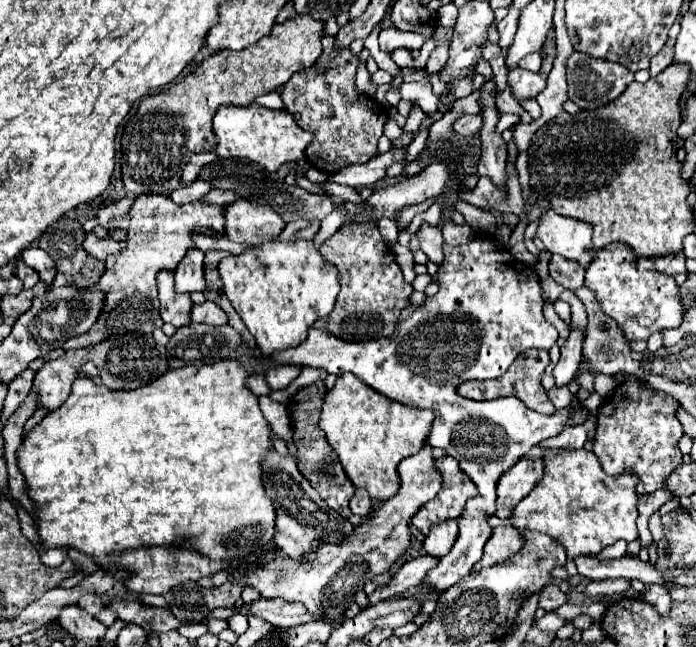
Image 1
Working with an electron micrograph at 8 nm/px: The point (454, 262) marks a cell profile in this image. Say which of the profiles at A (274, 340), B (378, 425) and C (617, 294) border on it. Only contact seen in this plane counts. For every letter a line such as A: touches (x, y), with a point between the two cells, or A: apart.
A: touches (291, 347)
B: touches (393, 399)
C: apart

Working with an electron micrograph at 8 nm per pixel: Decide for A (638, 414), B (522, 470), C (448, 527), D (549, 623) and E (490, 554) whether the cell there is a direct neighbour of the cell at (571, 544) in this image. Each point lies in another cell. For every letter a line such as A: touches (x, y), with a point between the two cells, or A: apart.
A: touches (617, 475)
B: touches (531, 490)
C: apart
D: apart
E: touches (515, 527)

